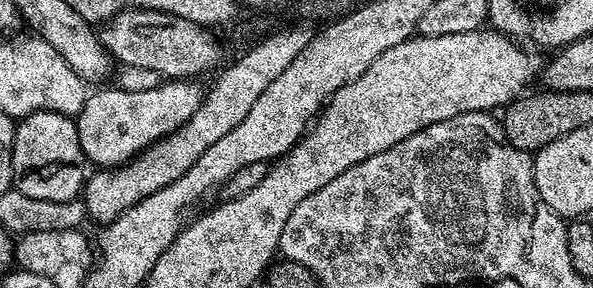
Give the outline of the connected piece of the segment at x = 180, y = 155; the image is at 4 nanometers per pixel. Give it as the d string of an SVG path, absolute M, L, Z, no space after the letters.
M234 62L224 67L217 72L219 75L214 88L205 92L196 113L192 113L183 127L173 131L171 135L165 135L121 167L98 169L87 178L84 184L84 202L87 216L91 220L95 219L98 225L111 223L116 217L120 217L120 213L124 213L144 197L176 181L184 172L192 169L204 149L216 145L216 141L220 141L224 133L232 133L232 129L236 129L236 125L240 125L244 117L248 117L248 112L252 105L256 105L256 100L260 93L264 93L264 89L252 77L248 77L246 69L238 69Z

